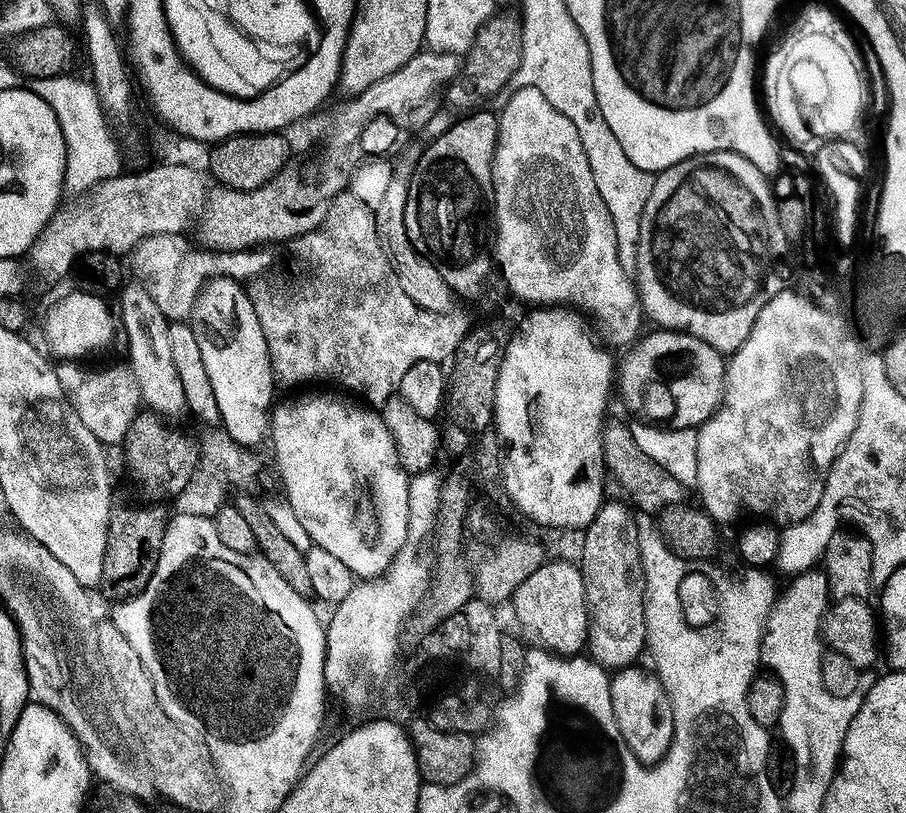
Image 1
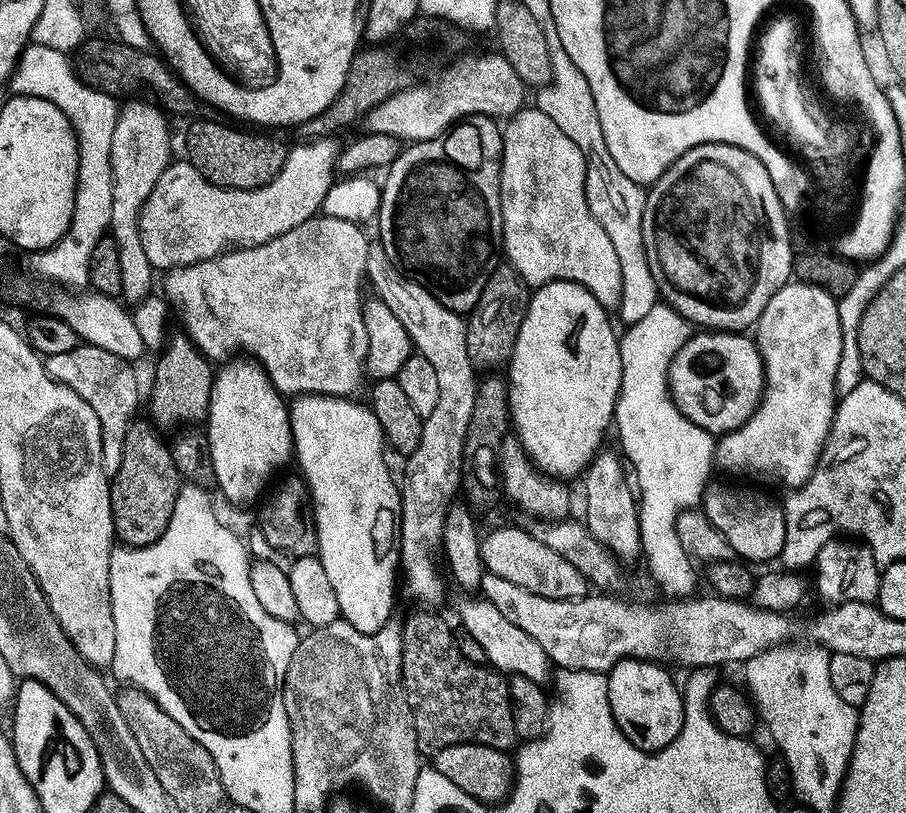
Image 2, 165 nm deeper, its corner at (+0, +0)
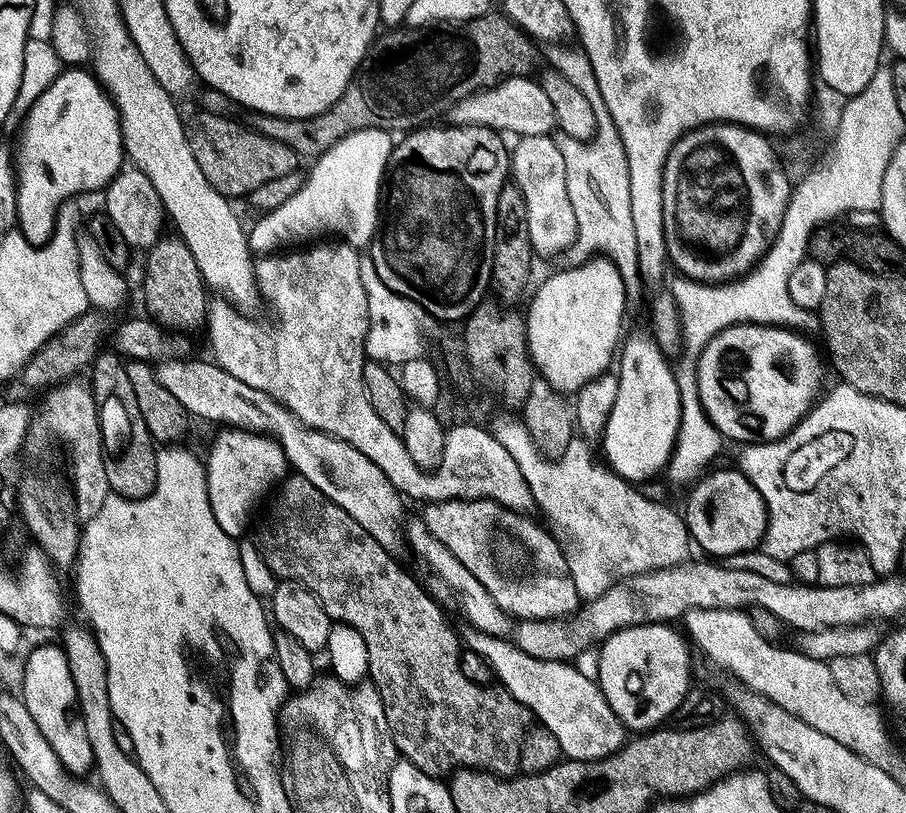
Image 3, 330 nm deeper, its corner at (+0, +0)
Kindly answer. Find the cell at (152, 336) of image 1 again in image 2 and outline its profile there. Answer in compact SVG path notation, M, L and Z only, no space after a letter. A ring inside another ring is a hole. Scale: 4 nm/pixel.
M128 100L119 105L114 122L114 138L110 141L110 166L112 167L112 181L114 182L114 206L110 206L110 235L118 246L118 259L122 265L122 296L125 301L139 302L153 291L152 275L154 269L150 258L146 258L146 250L142 250L140 237L140 211L150 198L150 190L154 188L158 178L173 163L172 136L168 133L169 117L162 111L159 103L151 104L148 100Z

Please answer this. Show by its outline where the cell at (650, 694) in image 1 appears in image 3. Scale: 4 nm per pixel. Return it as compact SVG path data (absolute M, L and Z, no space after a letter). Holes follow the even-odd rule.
M668 622L638 624L612 633L599 645L600 689L625 729L633 733L655 730L667 721L664 720L667 716L668 719L675 717L682 698L693 683L689 641L684 641L672 628L675 627Z

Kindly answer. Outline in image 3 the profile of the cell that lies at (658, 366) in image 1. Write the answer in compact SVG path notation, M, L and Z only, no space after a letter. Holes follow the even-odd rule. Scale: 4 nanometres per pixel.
M735 324L726 330L722 330L704 347L700 359L696 362L698 394L702 398L704 413L708 415L714 427L719 430L721 437L728 439L729 436L732 440L741 440L739 443L744 446L762 444L766 440L780 440L788 435L788 431L790 431L791 428L812 409L812 405L816 403L818 397L821 395L822 389L825 387L824 368L826 372L826 364L822 359L821 349L819 352L819 350L808 340L811 339L809 339L807 335L801 334L791 328L785 328L774 324Z

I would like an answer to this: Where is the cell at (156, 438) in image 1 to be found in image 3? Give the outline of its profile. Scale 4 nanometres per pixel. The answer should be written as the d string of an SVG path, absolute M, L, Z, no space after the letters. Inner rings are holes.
M161 235L160 239L147 249L148 261L144 264L144 304L148 307L147 315L156 323L162 325L177 334L189 334L205 327L208 319L208 306L210 303L210 292L202 278L202 270L198 270L198 262L194 262L194 254L181 240L179 235Z

